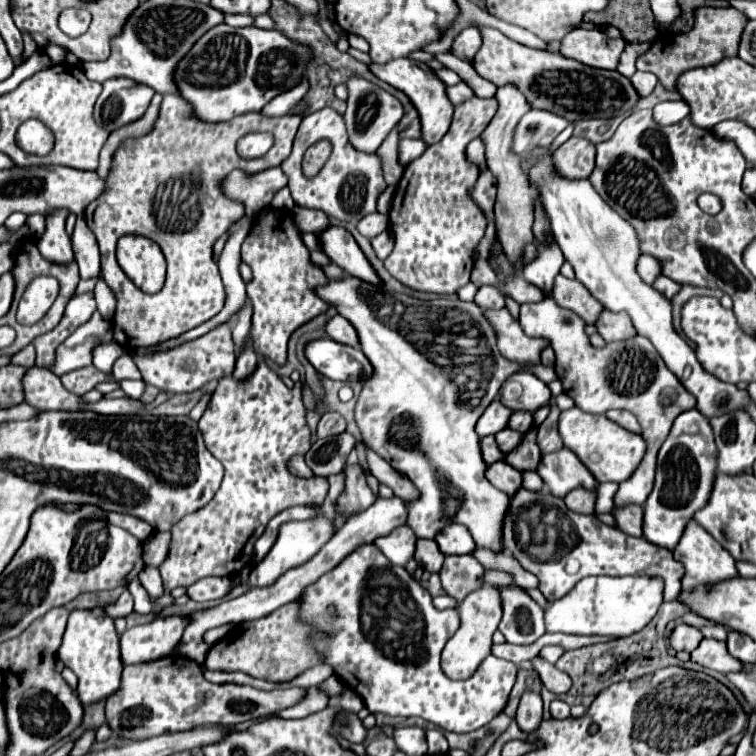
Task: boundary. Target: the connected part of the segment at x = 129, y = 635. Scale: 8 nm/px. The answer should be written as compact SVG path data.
M178 615L156 617L152 623L136 625L120 635L120 657L124 665L136 665L168 657L182 637L186 621Z

